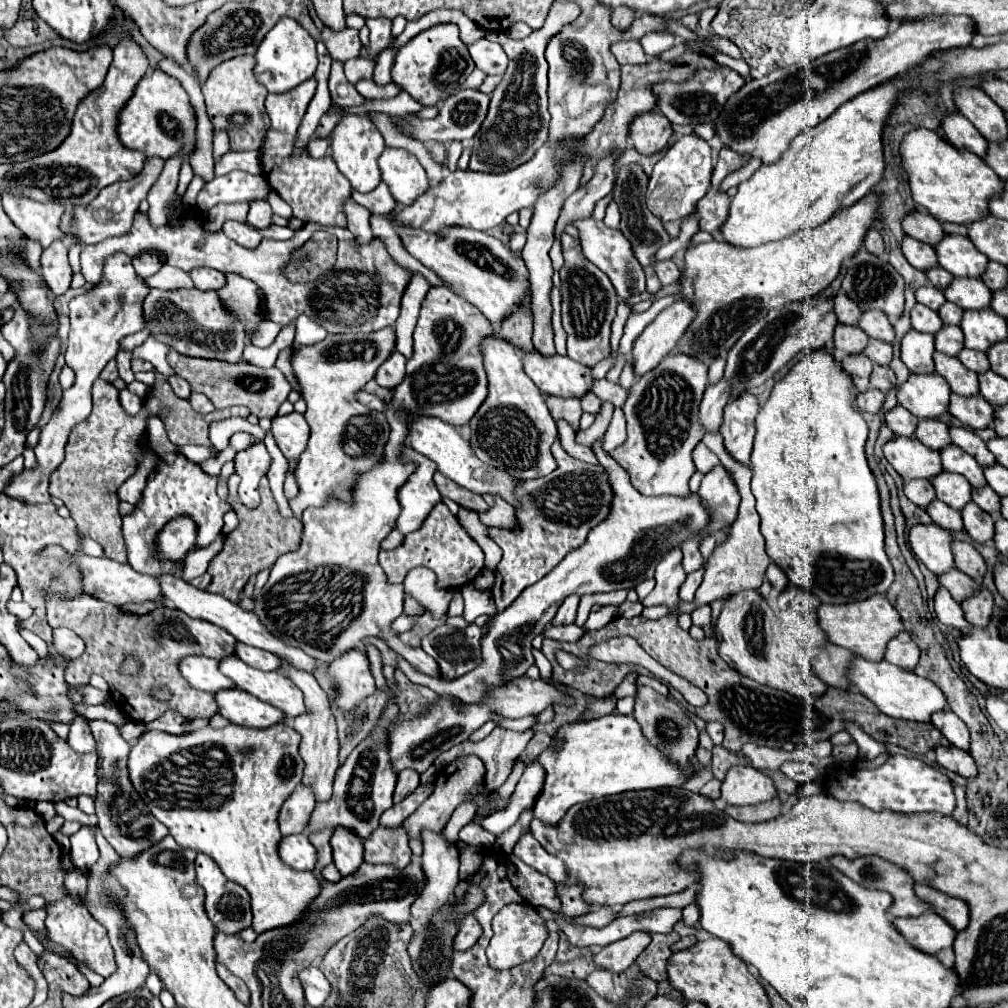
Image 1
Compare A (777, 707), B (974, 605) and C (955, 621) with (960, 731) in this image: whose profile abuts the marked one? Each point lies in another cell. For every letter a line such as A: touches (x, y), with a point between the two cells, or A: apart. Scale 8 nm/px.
A: touches (941, 732)
B: apart
C: apart

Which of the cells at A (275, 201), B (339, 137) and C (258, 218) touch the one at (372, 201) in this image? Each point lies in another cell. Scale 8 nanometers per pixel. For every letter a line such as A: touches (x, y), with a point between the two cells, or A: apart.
A: apart
B: touches (368, 191)
C: apart

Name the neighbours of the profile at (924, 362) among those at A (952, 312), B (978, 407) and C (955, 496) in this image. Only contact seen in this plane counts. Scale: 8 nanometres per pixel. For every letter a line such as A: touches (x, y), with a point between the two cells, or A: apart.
A: apart
B: apart
C: apart

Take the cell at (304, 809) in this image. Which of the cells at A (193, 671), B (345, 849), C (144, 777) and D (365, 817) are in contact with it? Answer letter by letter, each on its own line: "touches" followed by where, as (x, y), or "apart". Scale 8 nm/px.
A: apart
B: apart
C: touches (281, 808)
D: touches (310, 817)

